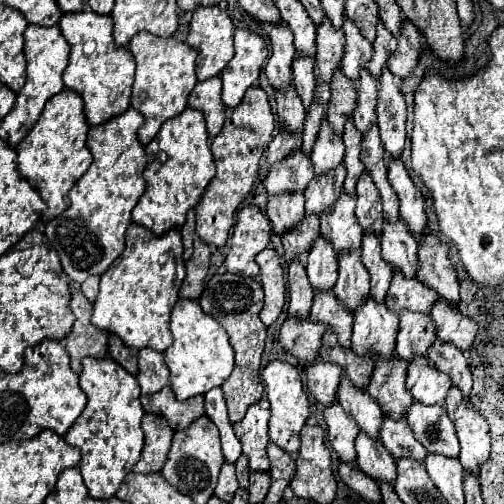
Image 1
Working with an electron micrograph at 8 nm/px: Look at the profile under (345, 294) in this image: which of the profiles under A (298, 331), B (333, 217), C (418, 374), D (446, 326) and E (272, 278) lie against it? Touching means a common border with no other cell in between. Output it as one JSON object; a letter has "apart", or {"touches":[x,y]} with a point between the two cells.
{"A":"apart","B":{"touches":[349,248]},"C":"apart","D":"apart","E":"apart"}

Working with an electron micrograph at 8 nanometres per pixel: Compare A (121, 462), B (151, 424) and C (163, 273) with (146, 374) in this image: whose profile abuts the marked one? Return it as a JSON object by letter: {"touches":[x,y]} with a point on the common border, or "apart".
{"A":{"touches":[138,384]},"B":"apart","C":{"touches":[151,348]}}

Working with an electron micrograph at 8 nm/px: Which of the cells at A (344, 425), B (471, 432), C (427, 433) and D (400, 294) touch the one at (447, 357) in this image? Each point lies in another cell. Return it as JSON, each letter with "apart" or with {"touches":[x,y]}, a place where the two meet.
{"A":"apart","B":{"touches":[461,391]},"C":"apart","D":"apart"}

